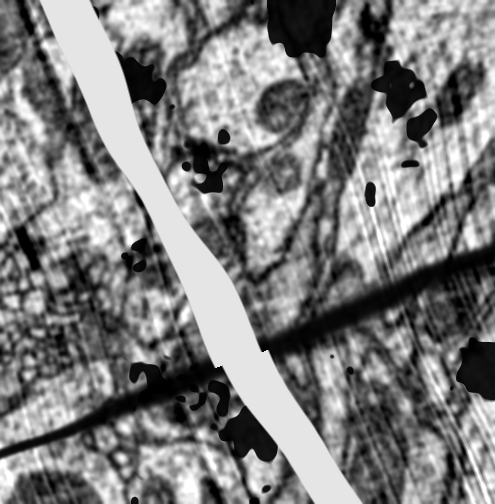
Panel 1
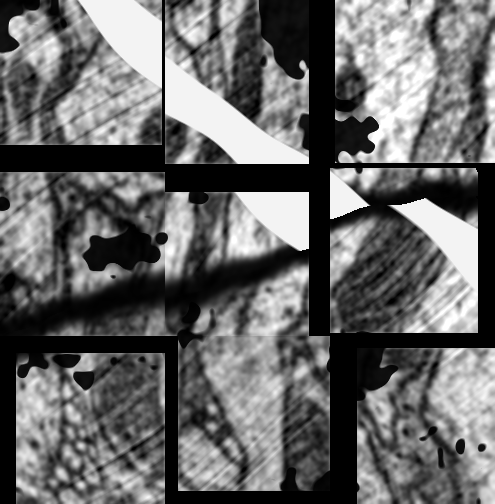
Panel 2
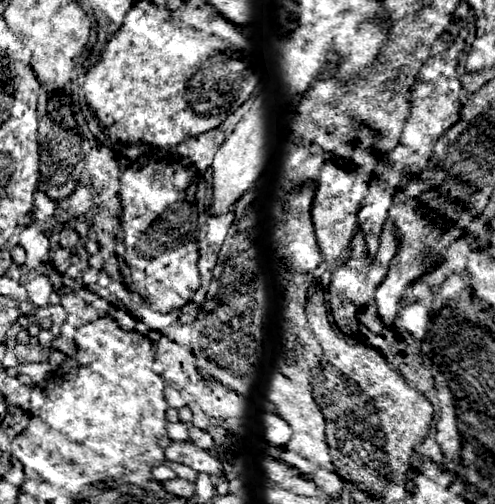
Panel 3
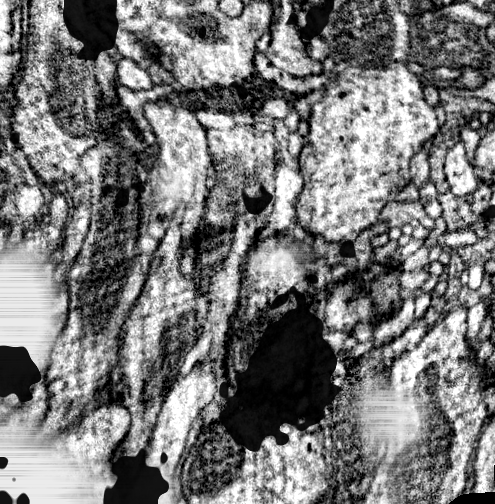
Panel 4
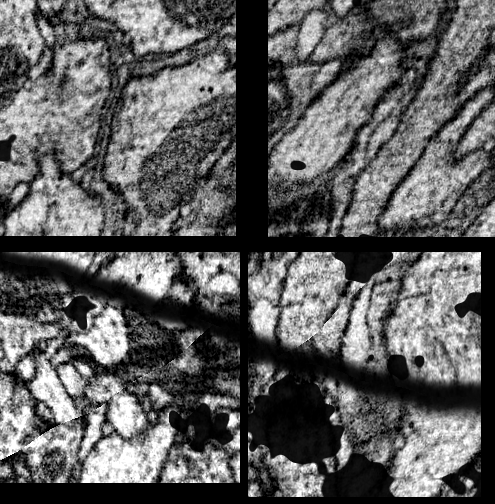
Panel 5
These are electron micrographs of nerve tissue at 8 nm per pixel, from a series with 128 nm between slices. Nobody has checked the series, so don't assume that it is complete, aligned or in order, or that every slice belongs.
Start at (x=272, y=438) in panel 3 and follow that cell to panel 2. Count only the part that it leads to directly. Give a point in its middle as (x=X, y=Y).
(x=228, y=441)

